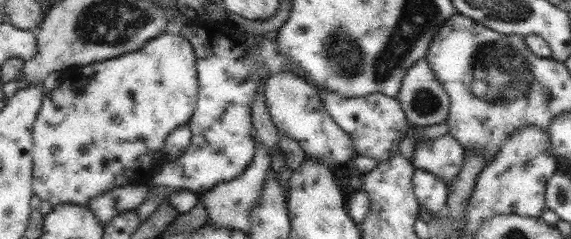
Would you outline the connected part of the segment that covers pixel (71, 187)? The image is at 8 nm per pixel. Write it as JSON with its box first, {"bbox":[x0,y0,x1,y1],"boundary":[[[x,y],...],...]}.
{"bbox":[32,34,198,208],"boundary":[[[158,34],[154,38],[150,38],[140,50],[134,50],[130,54],[122,54],[116,58],[108,58],[102,62],[92,62],[84,68],[78,68],[78,74],[74,74],[74,78],[66,78],[66,84],[72,86],[72,90],[76,88],[76,94],[66,94],[70,90],[62,88],[62,82],[58,88],[50,90],[48,94],[42,96],[42,104],[40,104],[40,112],[36,114],[36,120],[32,124],[32,192],[34,196],[38,196],[42,202],[48,202],[52,208],[62,206],[62,204],[78,204],[78,206],[88,206],[92,198],[108,192],[108,190],[116,190],[122,186],[130,186],[130,184],[140,184],[140,182],[148,182],[154,174],[158,174],[160,170],[160,152],[164,146],[166,136],[176,130],[178,126],[188,126],[188,120],[194,112],[196,106],[196,96],[198,96],[198,76],[196,76],[196,56],[194,56],[194,48],[190,46],[190,42],[186,38],[180,36],[172,36],[172,34]]]}

